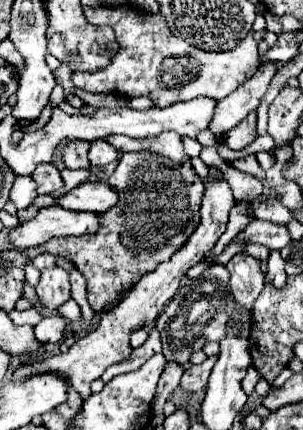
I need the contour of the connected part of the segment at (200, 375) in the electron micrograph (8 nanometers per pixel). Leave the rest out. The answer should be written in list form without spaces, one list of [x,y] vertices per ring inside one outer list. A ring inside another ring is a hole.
[[[211,355],[201,365],[191,365],[181,377],[181,389],[185,389],[185,391],[201,391],[201,389],[205,389],[215,363],[217,363],[217,355]]]

